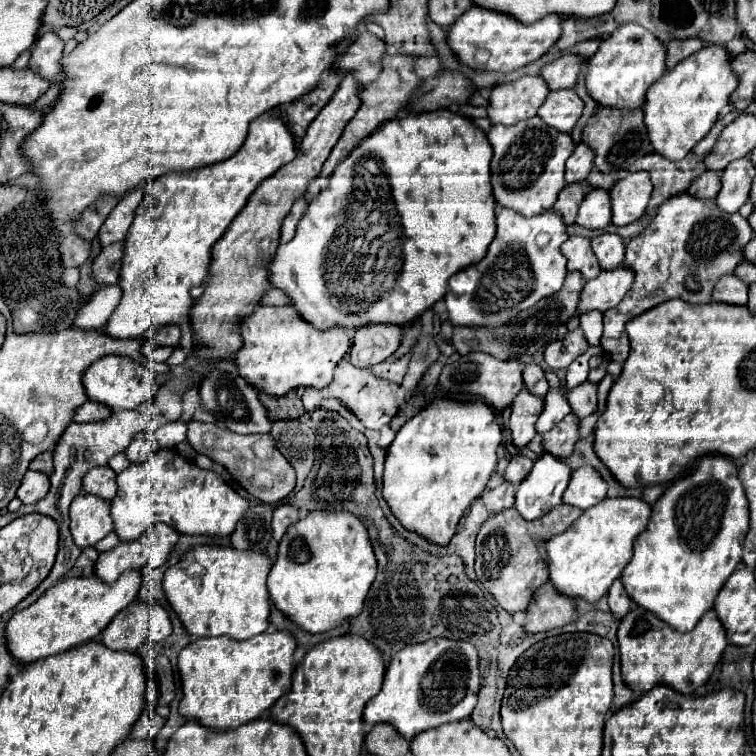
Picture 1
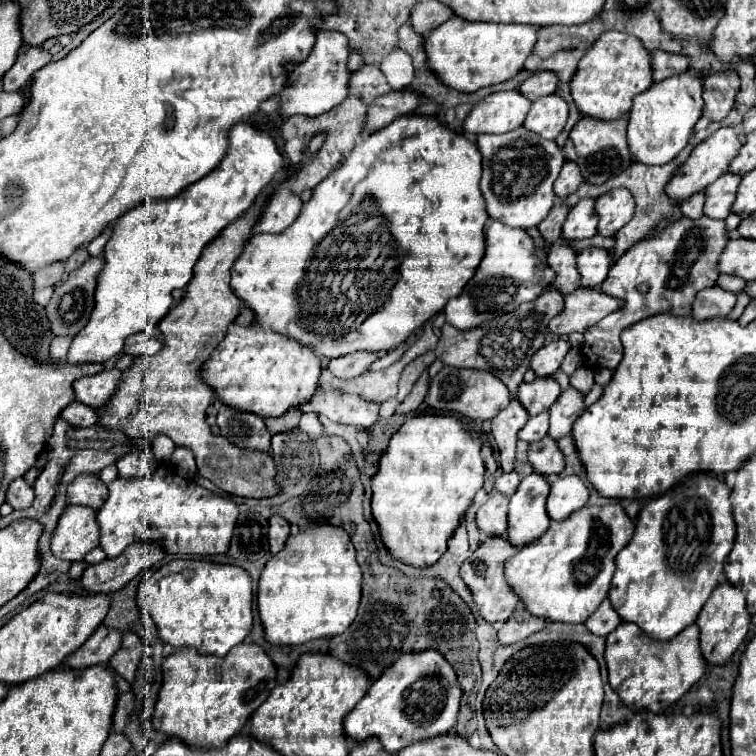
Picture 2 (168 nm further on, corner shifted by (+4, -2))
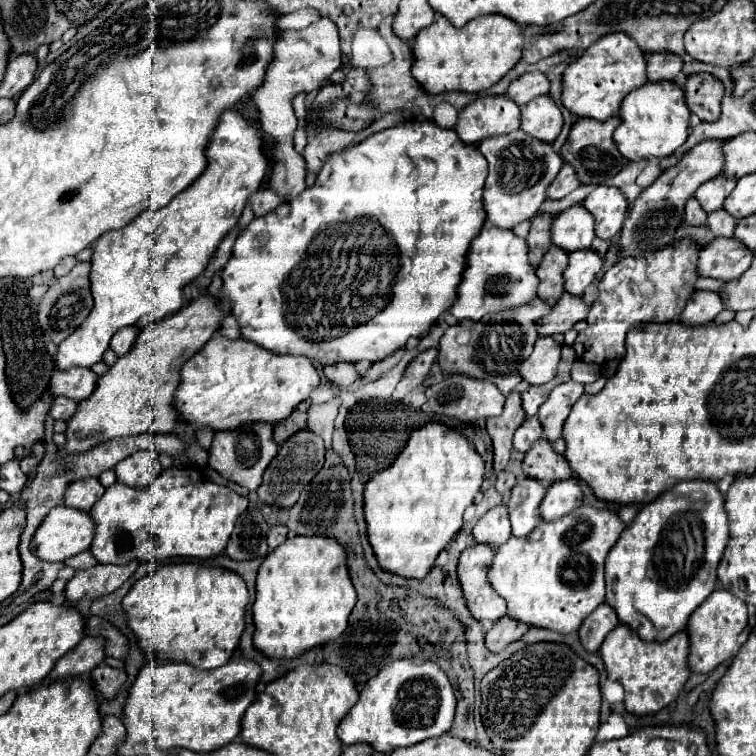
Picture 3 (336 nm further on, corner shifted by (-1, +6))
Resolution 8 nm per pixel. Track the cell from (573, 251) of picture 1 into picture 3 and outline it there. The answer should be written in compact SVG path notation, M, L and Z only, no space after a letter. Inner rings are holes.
M552 245L536 269L536 275L540 277L540 285L538 285L540 299L548 303L556 303L560 299L560 295L564 293L566 265L568 265L568 251Z

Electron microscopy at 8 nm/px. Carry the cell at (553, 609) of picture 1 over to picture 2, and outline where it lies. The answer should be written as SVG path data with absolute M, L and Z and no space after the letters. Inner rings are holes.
M519 603L519 605L515 607L515 611L511 613L511 617L507 619L507 623L503 623L503 625L497 629L497 641L499 641L499 645L511 645L511 643L523 641L523 639L527 639L529 635L541 631L545 625L547 625L547 621L543 621L543 619L539 619L539 617L533 617L533 615L527 613L525 607Z

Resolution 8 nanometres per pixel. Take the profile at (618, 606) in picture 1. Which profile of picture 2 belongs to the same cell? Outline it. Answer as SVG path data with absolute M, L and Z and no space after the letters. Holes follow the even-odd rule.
M605 599L599 609L585 621L585 627L589 633L599 635L599 637L607 637L617 625L621 623L619 615L615 613L615 609L611 607L611 603Z

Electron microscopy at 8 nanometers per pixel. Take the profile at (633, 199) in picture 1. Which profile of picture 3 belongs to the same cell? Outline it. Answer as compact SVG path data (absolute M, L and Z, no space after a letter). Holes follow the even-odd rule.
M600 185L584 199L584 207L596 219L596 237L612 239L622 229L628 213L628 199L620 189Z

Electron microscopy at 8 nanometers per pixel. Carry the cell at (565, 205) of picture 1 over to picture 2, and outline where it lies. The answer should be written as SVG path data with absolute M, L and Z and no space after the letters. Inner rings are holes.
M555 205L551 213L537 225L541 237L545 239L545 247L551 247L553 243L559 241L561 227L563 227L563 221L567 219L567 213L569 213L567 205Z

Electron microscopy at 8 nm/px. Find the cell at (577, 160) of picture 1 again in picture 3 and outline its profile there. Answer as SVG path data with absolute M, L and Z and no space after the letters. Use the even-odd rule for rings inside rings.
M564 163L564 167L560 169L558 177L554 179L554 183L548 187L548 199L562 199L564 195L572 193L576 187L580 185L576 171L572 169L572 165Z

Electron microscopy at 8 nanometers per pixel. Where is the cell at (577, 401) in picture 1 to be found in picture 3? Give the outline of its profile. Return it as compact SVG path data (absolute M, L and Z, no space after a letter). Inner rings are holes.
M568 381L564 385L556 385L548 399L542 403L538 417L544 427L544 437L548 441L556 441L562 435L562 425L572 409L572 405L582 397L584 385Z

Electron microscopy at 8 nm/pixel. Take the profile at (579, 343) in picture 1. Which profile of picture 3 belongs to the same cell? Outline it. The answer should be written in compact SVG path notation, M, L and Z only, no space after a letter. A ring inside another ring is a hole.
M540 337L534 345L532 355L522 363L520 375L530 385L542 385L556 377L556 367L560 363L562 345L552 337Z

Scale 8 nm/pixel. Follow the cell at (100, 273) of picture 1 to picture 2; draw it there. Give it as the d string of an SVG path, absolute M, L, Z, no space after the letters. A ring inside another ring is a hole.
M91 257L79 269L71 271L69 279L65 283L55 287L55 293L53 293L51 301L45 305L45 313L49 317L53 335L69 335L69 337L73 337L83 329L83 325L87 325L87 321L91 317L91 311L93 311L93 305L95 305L93 293L95 293L97 275L99 275L101 267L103 267L103 257Z

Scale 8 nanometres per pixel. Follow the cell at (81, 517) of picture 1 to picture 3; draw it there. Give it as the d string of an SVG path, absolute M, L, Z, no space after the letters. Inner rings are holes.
M58 505L38 527L32 549L44 561L66 561L80 551L90 549L94 539L94 521L88 511Z

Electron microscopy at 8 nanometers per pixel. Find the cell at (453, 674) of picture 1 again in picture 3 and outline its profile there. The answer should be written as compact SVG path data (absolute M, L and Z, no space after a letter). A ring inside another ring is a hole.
M420 657L398 659L384 665L384 669L364 685L358 703L340 721L336 733L346 745L370 743L376 751L390 753L396 747L408 747L448 733L454 721L454 707L454 689L438 663Z

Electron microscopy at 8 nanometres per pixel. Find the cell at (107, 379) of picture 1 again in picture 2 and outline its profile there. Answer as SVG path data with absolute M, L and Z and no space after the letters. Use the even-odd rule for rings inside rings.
M119 369L101 371L97 375L81 377L73 383L75 399L79 403L91 407L91 409L99 409L111 399L111 395L115 393L119 381L121 381L121 371Z

